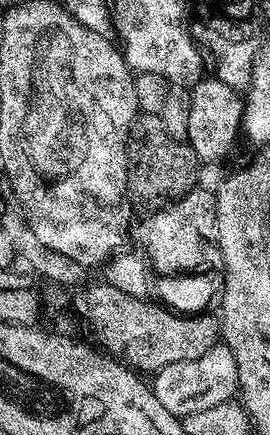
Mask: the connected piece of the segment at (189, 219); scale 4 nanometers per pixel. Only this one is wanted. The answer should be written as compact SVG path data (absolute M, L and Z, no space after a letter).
M195 187L183 199L179 199L158 213L148 214L141 225L141 241L145 244L147 261L163 276L192 273L221 273L223 259L217 246L215 231L216 192L212 188Z

